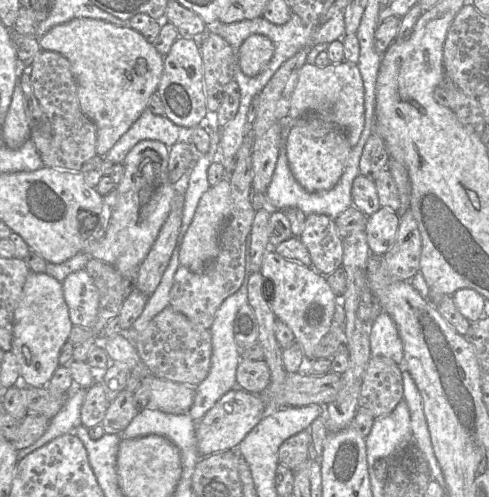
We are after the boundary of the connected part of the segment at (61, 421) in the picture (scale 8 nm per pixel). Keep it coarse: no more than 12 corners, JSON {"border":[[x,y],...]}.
{"border":[[75,381],[45,433],[17,461],[81,424],[86,388]]}

